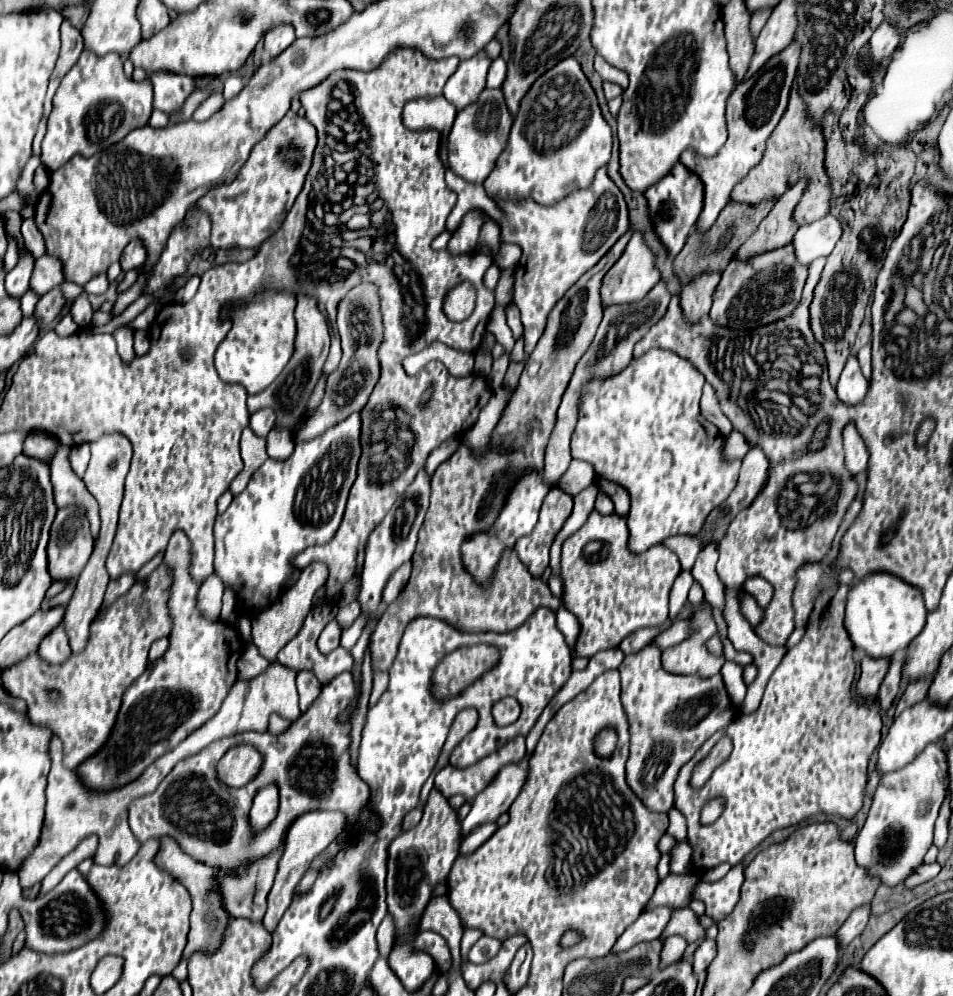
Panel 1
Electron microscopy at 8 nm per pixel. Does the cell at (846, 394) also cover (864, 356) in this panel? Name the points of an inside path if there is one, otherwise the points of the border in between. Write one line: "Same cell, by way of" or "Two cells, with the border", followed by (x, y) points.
Two cells, with the border (856, 356), (858, 358), (863, 376), (865, 376), (865, 378), (867, 378), (867, 380), (870, 381)

